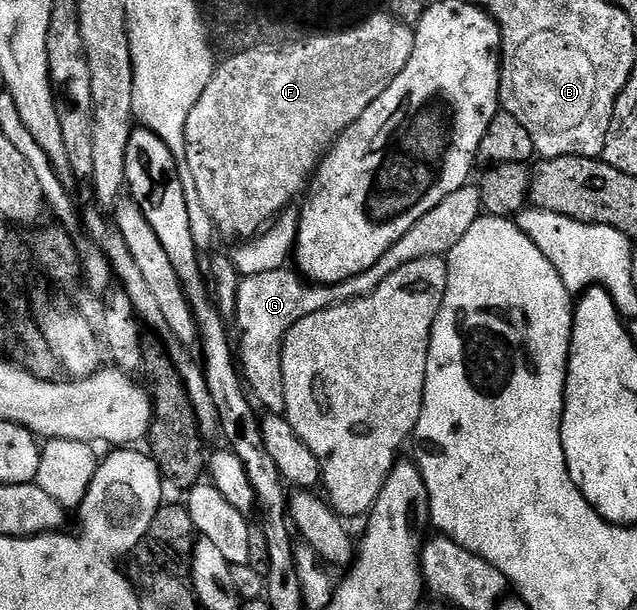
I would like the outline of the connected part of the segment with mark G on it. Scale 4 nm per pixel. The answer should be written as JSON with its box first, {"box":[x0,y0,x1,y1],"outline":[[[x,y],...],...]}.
{"box":[233,184,483,415],"outline":[[[467,184],[449,194],[440,204],[436,204],[436,208],[432,208],[432,212],[428,212],[428,216],[416,220],[416,224],[412,224],[412,228],[408,228],[408,232],[404,232],[404,236],[400,236],[400,240],[396,240],[396,244],[392,244],[392,248],[388,248],[388,252],[384,252],[384,256],[380,256],[380,260],[376,260],[376,264],[372,264],[372,268],[360,272],[355,278],[338,282],[335,286],[306,284],[302,290],[303,279],[290,268],[260,272],[260,276],[243,277],[238,284],[238,300],[235,304],[233,321],[238,324],[238,330],[236,326],[236,358],[240,363],[240,373],[253,401],[263,411],[285,415],[282,342],[286,339],[287,332],[300,319],[304,316],[312,316],[321,310],[338,306],[342,302],[355,302],[358,298],[368,296],[373,290],[380,288],[380,284],[384,284],[384,280],[388,280],[388,276],[392,276],[392,272],[396,272],[404,264],[412,264],[412,260],[441,258],[449,255],[450,250],[456,248],[456,244],[460,244],[460,240],[464,240],[464,232],[468,232],[468,228],[472,228],[472,224],[476,224],[476,220],[483,217],[483,214],[481,189],[477,185]]]}

